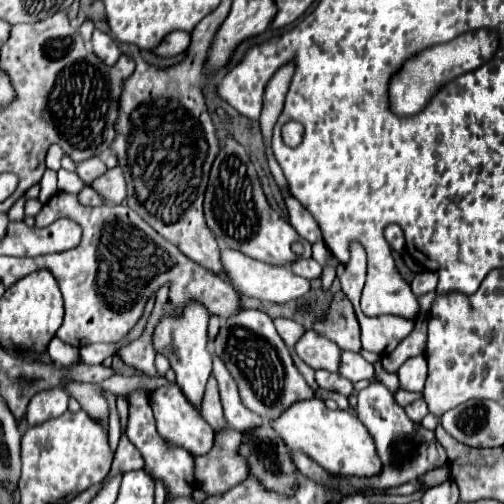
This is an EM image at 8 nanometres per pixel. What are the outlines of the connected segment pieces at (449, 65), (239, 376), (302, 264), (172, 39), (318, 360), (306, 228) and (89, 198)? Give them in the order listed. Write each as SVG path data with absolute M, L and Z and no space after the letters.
M493 30L465 32L451 42L421 50L421 54L409 58L389 80L389 110L397 116L413 116L429 102L429 98L449 80L479 68L497 50L497 34Z
M241 310L229 320L221 320L219 334L213 340L215 354L225 362L229 374L239 386L243 404L261 418L279 416L297 400L313 398L313 390L295 368L285 342L277 334L273 320L261 310Z
M313 258L309 260L297 260L289 266L297 276L303 276L307 280L313 280L313 278L319 278L321 276L321 264L317 264Z
M177 30L177 32L169 34L153 52L159 56L177 56L177 54L187 50L189 42L191 42L191 34Z
M307 330L305 336L295 344L299 358L311 368L325 368L329 372L337 372L339 368L339 348L331 340L319 336L313 330Z
M285 196L285 204L287 204L287 210L289 210L289 222L291 226L305 238L309 240L311 244L315 244L317 240L321 240L321 230L317 228L317 222L315 218L299 204L299 200L295 200L293 196Z
M87 186L87 188L79 194L79 202L85 204L85 206L101 206L101 204L105 204L105 200L103 200L91 186Z

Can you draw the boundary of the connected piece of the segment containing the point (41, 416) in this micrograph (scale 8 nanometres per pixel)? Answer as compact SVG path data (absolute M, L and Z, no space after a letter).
M51 388L51 390L43 390L37 392L27 408L27 420L31 426L41 424L45 420L57 418L67 410L67 402L69 396L63 388Z

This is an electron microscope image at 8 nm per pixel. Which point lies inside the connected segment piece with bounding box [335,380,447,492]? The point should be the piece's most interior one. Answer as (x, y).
(407, 450)

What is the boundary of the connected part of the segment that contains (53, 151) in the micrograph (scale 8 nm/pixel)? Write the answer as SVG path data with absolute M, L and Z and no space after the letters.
M53 144L53 146L49 146L49 150L47 150L47 158L45 158L45 162L47 162L47 168L51 168L51 170L59 170L61 168L61 148L57 146L57 144Z

